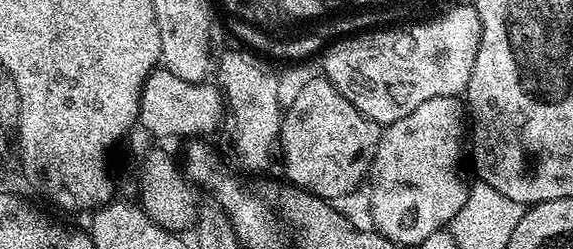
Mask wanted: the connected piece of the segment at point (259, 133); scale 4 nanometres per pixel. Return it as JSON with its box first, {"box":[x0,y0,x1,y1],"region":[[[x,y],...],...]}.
{"box":[217,50,284,170],"region":[[[227,50],[220,56],[219,66],[217,62],[217,74],[219,70],[217,82],[225,99],[225,117],[222,119],[221,126],[227,129],[231,150],[245,169],[267,170],[271,166],[271,149],[274,151],[279,141],[279,124],[284,107],[281,102],[279,106],[279,78],[271,71],[272,63],[264,60],[258,53],[247,50]]]}

